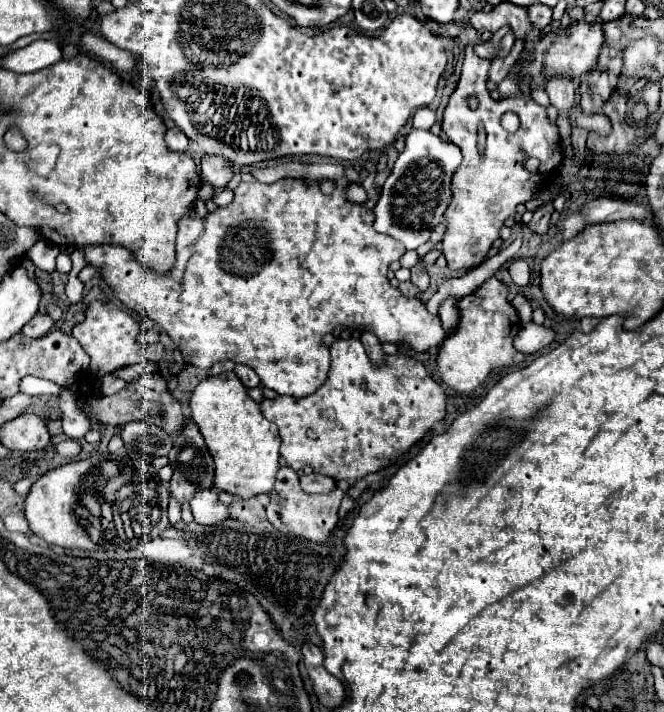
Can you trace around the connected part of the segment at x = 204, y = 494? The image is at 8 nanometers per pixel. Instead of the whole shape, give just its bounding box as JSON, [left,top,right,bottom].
[191,490,229,526]

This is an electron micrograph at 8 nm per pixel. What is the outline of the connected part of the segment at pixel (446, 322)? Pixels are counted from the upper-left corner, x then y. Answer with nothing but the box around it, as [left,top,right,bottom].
[439,300,457,334]

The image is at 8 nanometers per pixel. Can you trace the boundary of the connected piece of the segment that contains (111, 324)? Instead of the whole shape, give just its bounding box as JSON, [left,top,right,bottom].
[73,300,165,374]

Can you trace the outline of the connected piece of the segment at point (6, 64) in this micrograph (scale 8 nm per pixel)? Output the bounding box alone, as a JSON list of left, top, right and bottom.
[3,42,62,72]

